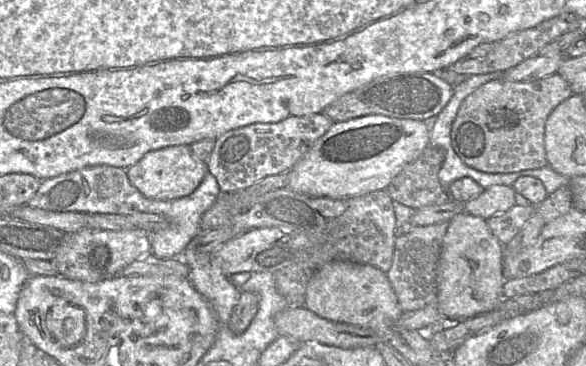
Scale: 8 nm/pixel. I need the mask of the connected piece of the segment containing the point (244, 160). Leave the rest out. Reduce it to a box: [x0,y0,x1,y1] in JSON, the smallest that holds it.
[206,112,333,192]

